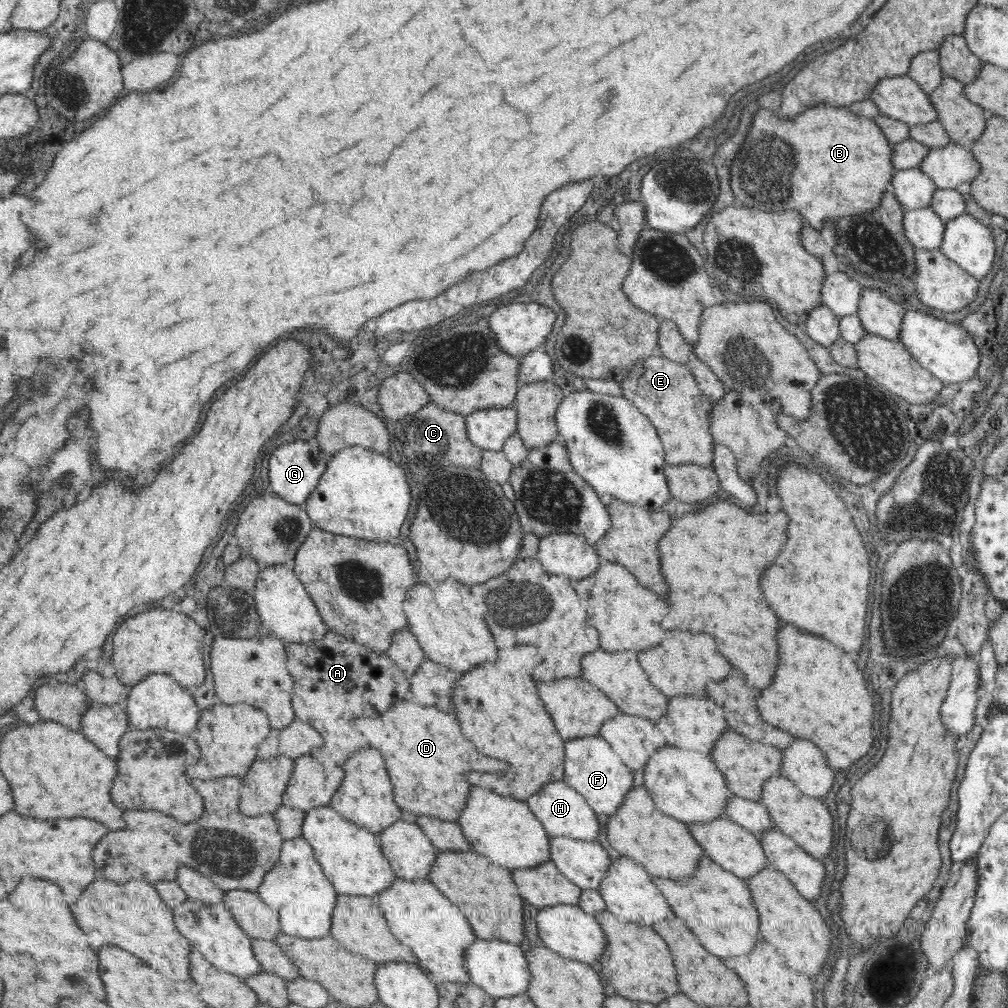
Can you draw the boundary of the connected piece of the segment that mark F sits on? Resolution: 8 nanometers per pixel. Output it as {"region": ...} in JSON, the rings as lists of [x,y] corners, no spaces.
{"region":[[[584,736],[564,742],[564,782],[576,789],[593,808],[604,816],[612,816],[634,787],[635,772],[620,760],[615,750],[602,737]]]}

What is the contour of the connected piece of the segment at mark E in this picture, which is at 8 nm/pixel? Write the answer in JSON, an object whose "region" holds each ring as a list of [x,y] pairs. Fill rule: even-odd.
{"region":[[[659,353],[640,358],[620,384],[622,396],[632,401],[656,428],[665,451],[665,465],[713,465],[713,401],[700,389],[690,369]]]}

